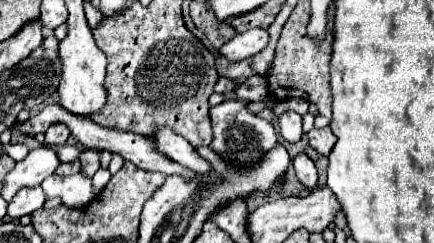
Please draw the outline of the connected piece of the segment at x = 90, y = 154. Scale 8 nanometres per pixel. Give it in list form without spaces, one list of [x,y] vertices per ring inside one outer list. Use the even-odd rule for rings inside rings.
[[[85,149],[85,151],[79,155],[81,165],[83,165],[83,171],[81,171],[81,173],[87,173],[89,177],[93,177],[95,171],[101,167],[101,165],[99,165],[99,155],[101,155],[99,149]]]

